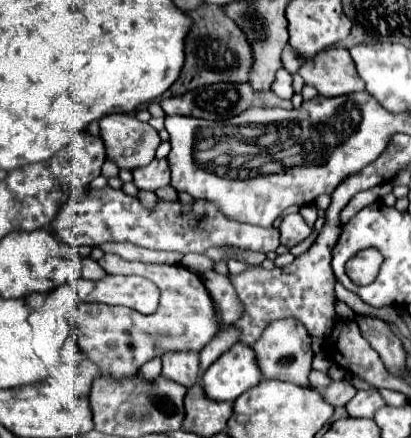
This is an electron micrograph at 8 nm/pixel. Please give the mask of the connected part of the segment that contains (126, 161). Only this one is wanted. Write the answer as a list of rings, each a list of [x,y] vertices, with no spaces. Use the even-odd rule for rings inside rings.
[[[106,115],[100,119],[100,137],[106,147],[106,157],[118,165],[118,169],[134,171],[138,167],[146,167],[156,153],[156,147],[160,145],[160,137],[156,129],[152,129],[148,123],[140,123],[132,115]]]

